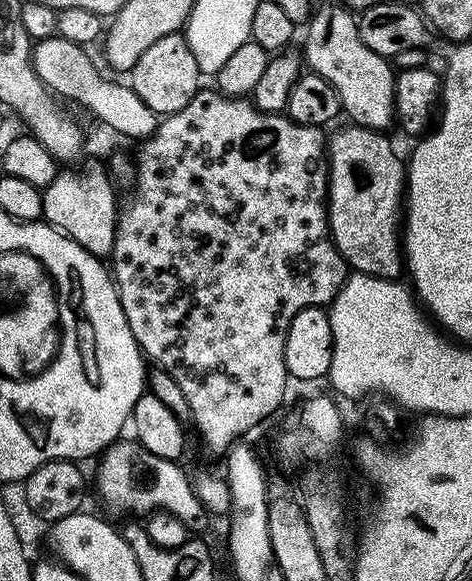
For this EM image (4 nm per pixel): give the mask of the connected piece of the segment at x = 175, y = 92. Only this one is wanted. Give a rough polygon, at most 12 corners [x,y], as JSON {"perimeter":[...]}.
{"perimeter":[[182,33],[159,38],[129,72],[158,116],[178,112],[203,74]]}

